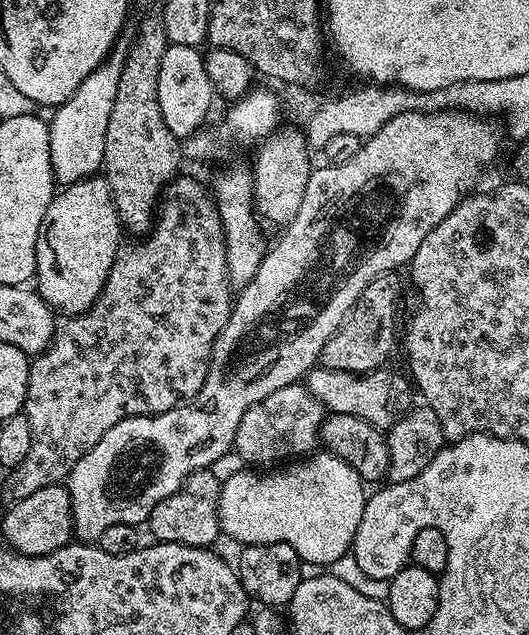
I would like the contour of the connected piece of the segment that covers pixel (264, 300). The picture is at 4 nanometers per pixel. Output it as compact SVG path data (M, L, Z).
M462 110L399 113L389 119L389 122L371 137L364 139L359 145L357 154L353 154L353 158L349 158L349 162L341 162L341 166L316 167L312 171L309 183L305 186L305 195L301 198L301 206L297 209L297 214L280 231L283 233L280 234L279 241L276 244L274 241L268 247L257 274L253 274L253 278L248 284L242 285L240 292L243 293L240 296L238 293L234 297L229 322L215 339L215 345L211 351L209 370L205 374L205 386L201 386L201 390L190 402L178 404L173 410L158 412L156 416L134 416L117 422L117 426L113 426L113 430L109 430L109 434L105 434L105 438L101 438L101 442L97 442L97 446L93 446L93 450L89 450L89 454L85 454L81 458L81 462L77 462L77 466L73 466L73 470L66 478L65 487L71 499L74 535L80 541L95 542L108 526L142 525L151 517L151 511L153 506L157 506L157 502L169 498L169 494L176 492L193 473L210 469L215 466L211 464L217 463L227 451L230 453L233 448L234 434L237 432L237 426L240 425L245 412L255 403L265 399L267 395L273 394L275 390L302 381L307 372L320 363L325 342L329 342L332 334L343 325L347 311L357 302L357 298L363 293L365 286L369 286L369 282L373 282L373 278L383 275L384 272L395 272L402 264L403 267L410 265L411 259L417 254L417 246L421 246L421 242L425 242L425 234L429 234L429 230L433 230L440 224L459 205L459 201L476 187L474 184L479 180L479 171L486 164L493 163L495 155L499 152L499 128L494 124L495 122L494 119L484 118Z

